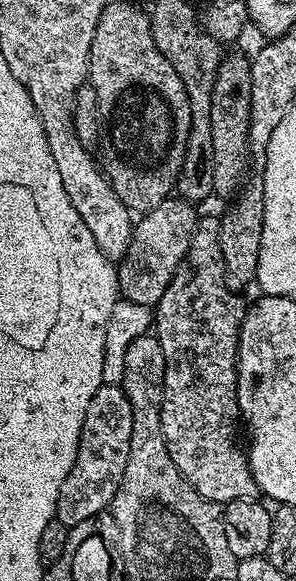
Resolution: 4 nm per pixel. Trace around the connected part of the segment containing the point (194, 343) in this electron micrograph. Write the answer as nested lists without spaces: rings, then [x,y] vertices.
[[[201,215],[196,222],[190,250],[178,266],[166,294],[154,306],[154,334],[166,358],[164,371],[164,401],[162,402],[162,430],[168,453],[184,475],[184,480],[202,494],[202,498],[224,505],[230,500],[247,500],[257,495],[256,479],[248,465],[247,451],[236,441],[236,420],[241,419],[236,404],[236,347],[240,341],[240,327],[244,321],[246,304],[229,288],[224,274],[224,259],[220,249],[220,222],[214,215]]]

